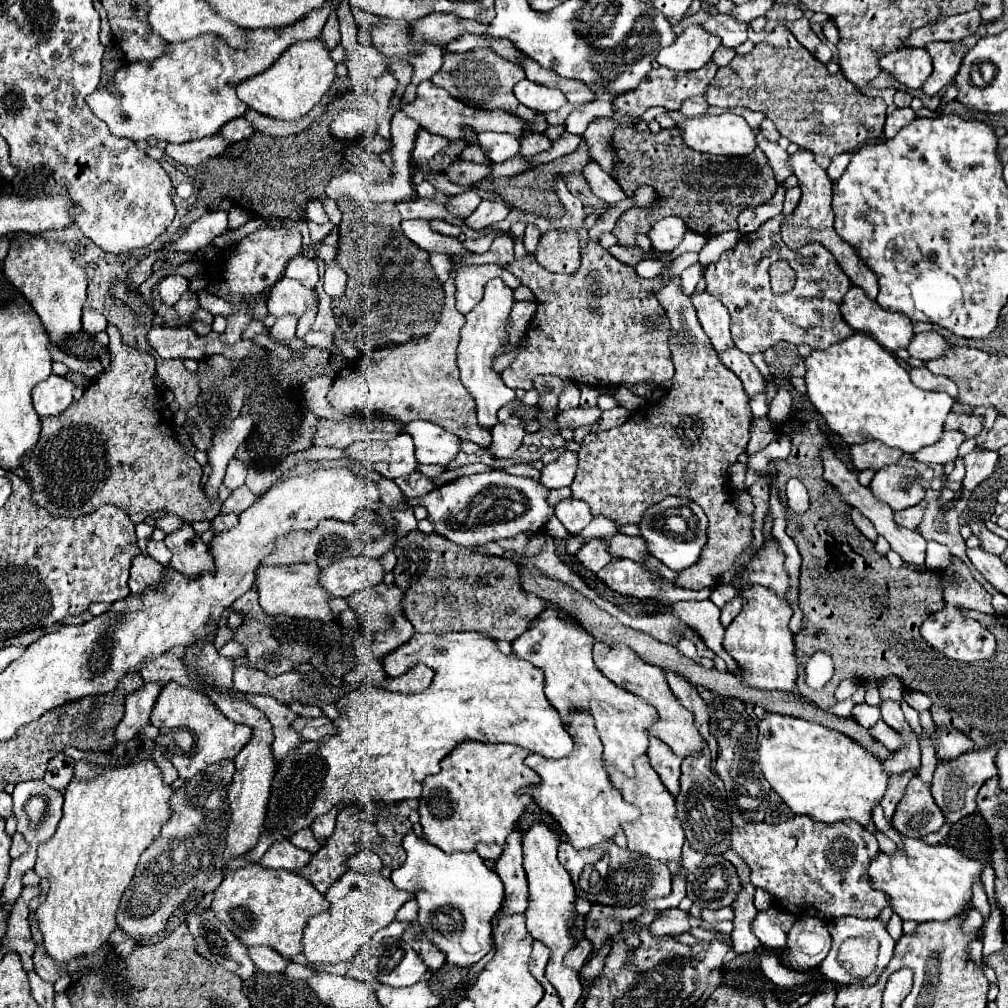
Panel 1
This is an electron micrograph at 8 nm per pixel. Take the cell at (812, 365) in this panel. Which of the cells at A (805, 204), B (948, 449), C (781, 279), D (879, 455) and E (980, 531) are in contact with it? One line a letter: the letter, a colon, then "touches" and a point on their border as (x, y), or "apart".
A: apart
B: touches (928, 445)
C: apart
D: touches (878, 441)
E: apart

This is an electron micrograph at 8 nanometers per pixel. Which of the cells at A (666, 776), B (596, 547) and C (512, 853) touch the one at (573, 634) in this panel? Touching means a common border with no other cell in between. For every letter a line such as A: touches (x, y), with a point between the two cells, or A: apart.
A: touches (648, 743)
B: apart
C: apart

